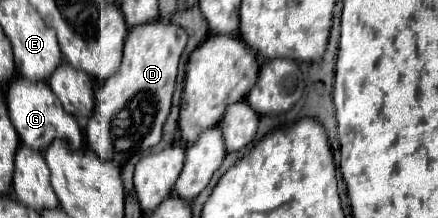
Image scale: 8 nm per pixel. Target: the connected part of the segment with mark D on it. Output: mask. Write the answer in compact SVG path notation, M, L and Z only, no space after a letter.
M153 21L153 25L141 25L141 29L131 29L131 33L125 39L123 61L117 73L109 77L95 91L95 111L85 127L87 145L101 161L111 161L117 167L123 167L123 163L127 163L133 155L141 151L149 151L161 141L163 125L171 109L171 97L173 97L175 77L177 77L177 63L185 49L185 43L187 43L187 33L169 21Z

